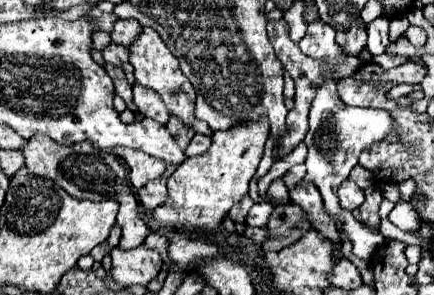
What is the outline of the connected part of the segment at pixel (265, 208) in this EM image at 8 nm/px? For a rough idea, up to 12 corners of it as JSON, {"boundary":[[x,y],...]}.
{"boundary":[[254,204],[246,216],[248,226],[266,226],[274,206]]}

